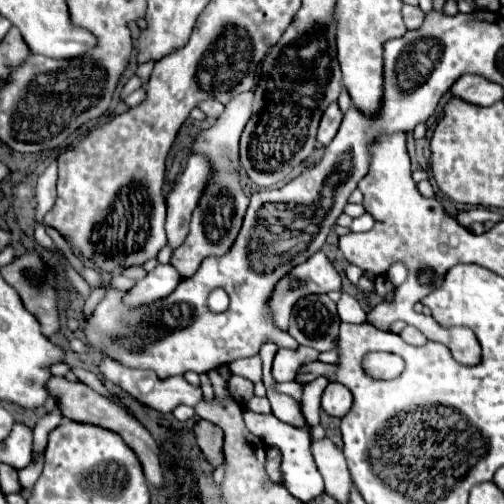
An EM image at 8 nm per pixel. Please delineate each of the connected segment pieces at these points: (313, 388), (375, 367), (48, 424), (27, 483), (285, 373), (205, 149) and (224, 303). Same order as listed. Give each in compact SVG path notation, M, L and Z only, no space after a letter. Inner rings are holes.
M316 378L314 382L306 384L304 386L304 396L302 396L302 412L306 416L306 420L310 422L310 426L316 426L320 422L320 398L322 398L322 392L326 388L328 380L326 378Z
M379 352L366 355L363 359L362 366L366 370L366 374L370 374L372 378L392 380L392 378L396 378L403 371L405 362L399 355Z
M54 406L54 408L50 410L50 414L46 414L46 416L36 424L36 428L34 428L34 458L46 450L48 434L50 434L62 420L64 420L64 418L62 418L60 410Z
M44 456L38 458L36 462L32 462L30 466L26 466L26 470L22 470L22 472L18 474L22 492L30 492L30 488L34 486L34 482L38 480L38 476L40 476L40 472L42 472L42 464L44 464Z
M300 346L298 350L286 350L280 348L276 358L274 358L274 366L272 366L272 374L276 378L276 382L292 382L298 368L302 364L314 362L318 358L318 352L314 348L304 348Z
M244 92L234 96L224 112L218 116L218 120L202 130L196 136L196 142L192 146L194 154L206 154L210 158L210 166L212 166L212 178L206 184L206 190L202 192L198 206L192 212L192 222L190 222L190 234L186 236L186 242L172 252L170 264L178 270L180 278L190 278L196 274L196 270L200 268L202 260L208 256L224 256L230 252L234 238L240 232L246 208L250 198L242 192L240 188L240 162L238 162L238 140L240 134L250 118L250 102L254 100L252 92Z
M222 288L214 290L210 294L210 298L208 298L208 310L214 312L214 314L220 314L220 312L228 310L228 304L230 304L230 298L228 298L228 294Z

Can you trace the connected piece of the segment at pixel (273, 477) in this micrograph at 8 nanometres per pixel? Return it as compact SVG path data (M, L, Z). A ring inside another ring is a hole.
M268 446L266 448L266 474L270 478L270 482L274 484L282 484L282 472L280 472L280 450L276 446Z

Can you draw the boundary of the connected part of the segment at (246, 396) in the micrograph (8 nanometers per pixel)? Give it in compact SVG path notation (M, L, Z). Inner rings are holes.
M232 376L230 382L228 382L228 390L232 392L235 400L242 399L243 403L248 403L248 401L254 396L254 384L249 380L244 380L241 376Z

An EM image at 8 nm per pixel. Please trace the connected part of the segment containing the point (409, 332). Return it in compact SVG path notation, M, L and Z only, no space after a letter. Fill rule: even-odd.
M406 326L406 328L400 332L400 338L402 338L404 342L412 344L412 346L422 346L422 344L428 342L426 336L424 336L420 330L416 330L414 326Z

